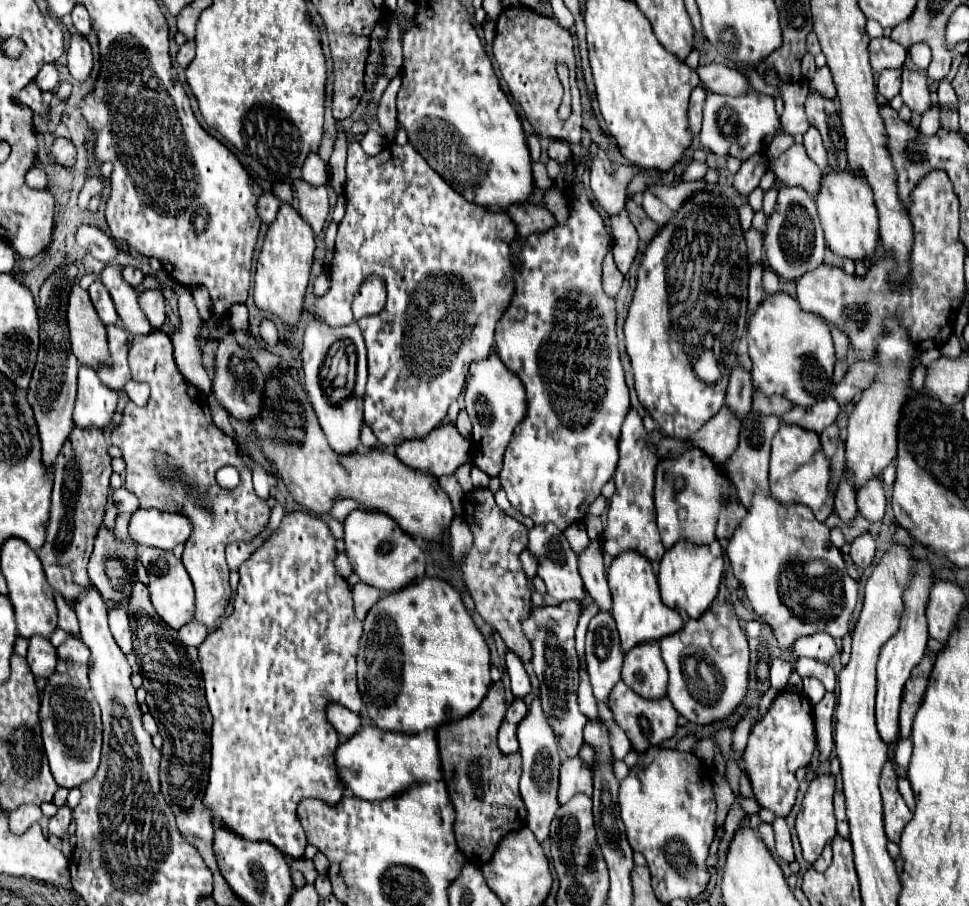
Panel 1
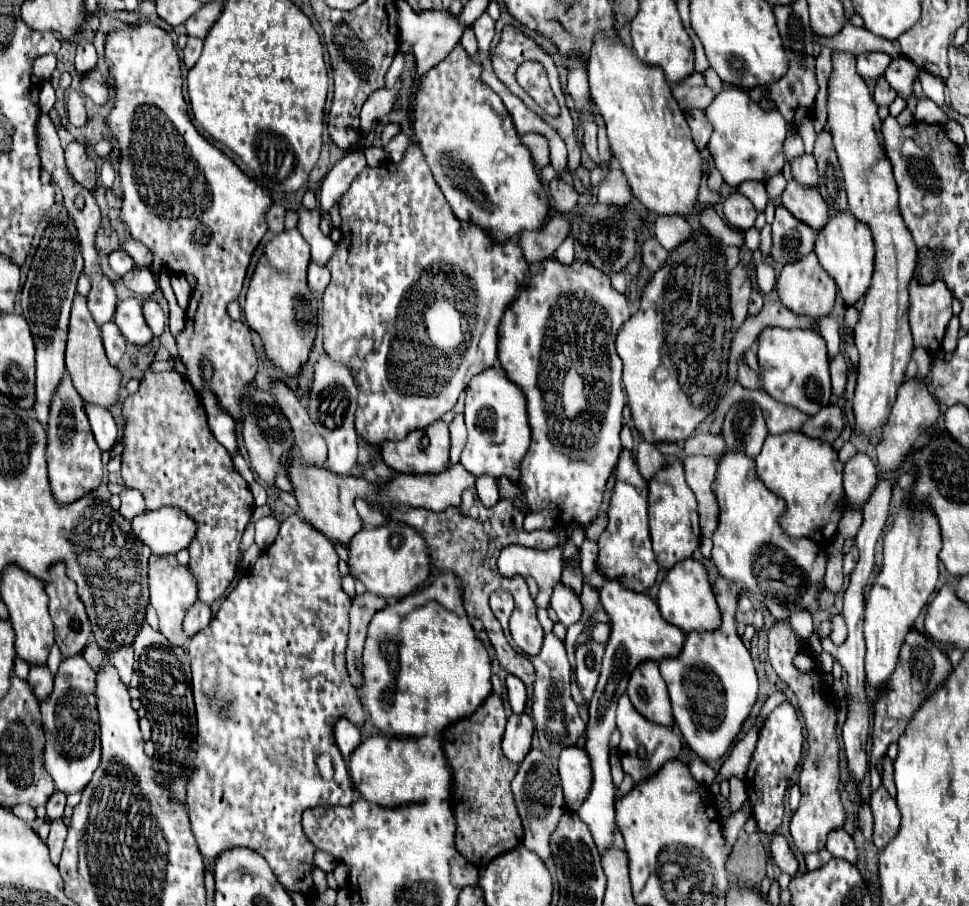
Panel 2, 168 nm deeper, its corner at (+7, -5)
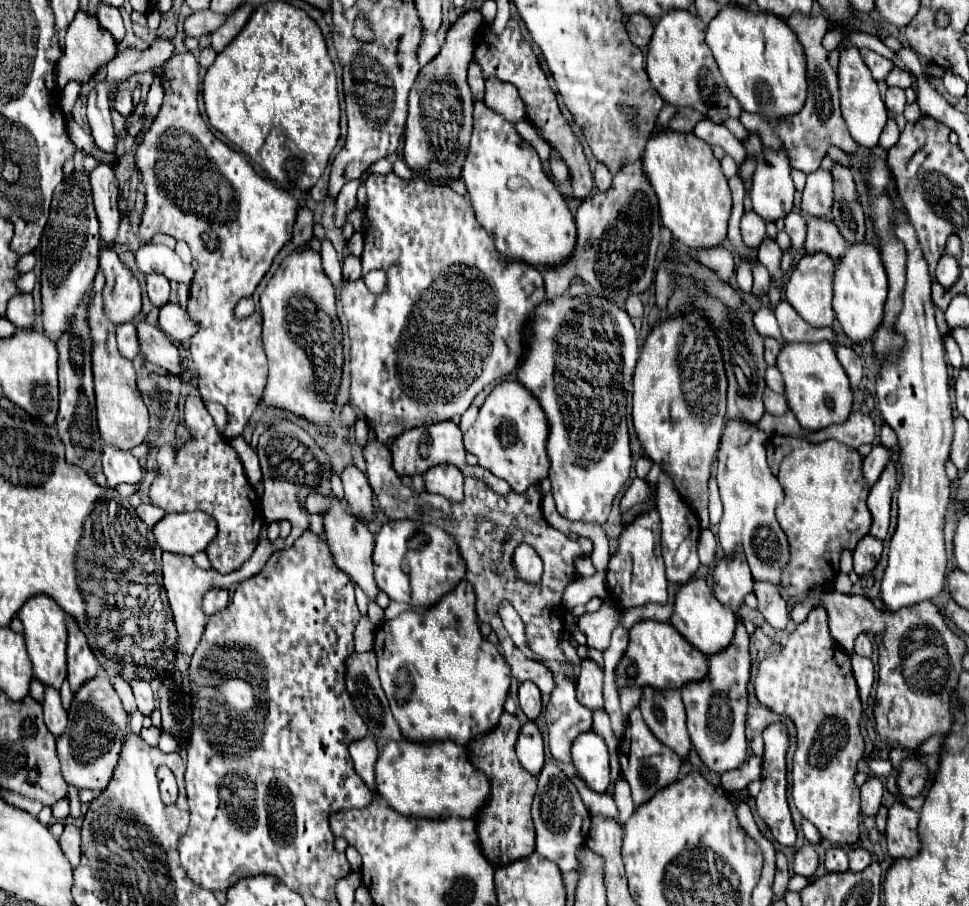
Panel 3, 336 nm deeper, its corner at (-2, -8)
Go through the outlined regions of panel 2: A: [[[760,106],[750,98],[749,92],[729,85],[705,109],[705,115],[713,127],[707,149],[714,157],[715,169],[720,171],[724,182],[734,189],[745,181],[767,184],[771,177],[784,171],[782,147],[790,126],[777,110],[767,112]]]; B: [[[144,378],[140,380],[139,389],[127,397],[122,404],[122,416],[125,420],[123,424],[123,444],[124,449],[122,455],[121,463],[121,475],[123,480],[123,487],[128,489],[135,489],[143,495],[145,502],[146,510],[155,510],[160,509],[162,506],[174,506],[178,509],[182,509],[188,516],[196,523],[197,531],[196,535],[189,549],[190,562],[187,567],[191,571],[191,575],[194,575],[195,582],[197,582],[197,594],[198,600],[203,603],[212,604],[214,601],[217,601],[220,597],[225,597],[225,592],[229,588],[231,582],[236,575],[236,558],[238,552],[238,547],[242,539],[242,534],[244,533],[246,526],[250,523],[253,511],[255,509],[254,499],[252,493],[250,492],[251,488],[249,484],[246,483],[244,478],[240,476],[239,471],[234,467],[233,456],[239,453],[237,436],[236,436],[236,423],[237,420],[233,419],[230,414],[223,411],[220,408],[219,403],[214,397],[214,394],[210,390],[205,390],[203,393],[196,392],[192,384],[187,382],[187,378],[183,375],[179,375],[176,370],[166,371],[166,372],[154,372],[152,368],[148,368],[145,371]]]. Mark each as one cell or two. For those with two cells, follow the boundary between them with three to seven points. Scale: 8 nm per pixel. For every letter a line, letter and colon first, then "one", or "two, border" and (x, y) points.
A: one
B: two, border (201, 393), (201, 403), (206, 414), (208, 427), (215, 439), (232, 456)

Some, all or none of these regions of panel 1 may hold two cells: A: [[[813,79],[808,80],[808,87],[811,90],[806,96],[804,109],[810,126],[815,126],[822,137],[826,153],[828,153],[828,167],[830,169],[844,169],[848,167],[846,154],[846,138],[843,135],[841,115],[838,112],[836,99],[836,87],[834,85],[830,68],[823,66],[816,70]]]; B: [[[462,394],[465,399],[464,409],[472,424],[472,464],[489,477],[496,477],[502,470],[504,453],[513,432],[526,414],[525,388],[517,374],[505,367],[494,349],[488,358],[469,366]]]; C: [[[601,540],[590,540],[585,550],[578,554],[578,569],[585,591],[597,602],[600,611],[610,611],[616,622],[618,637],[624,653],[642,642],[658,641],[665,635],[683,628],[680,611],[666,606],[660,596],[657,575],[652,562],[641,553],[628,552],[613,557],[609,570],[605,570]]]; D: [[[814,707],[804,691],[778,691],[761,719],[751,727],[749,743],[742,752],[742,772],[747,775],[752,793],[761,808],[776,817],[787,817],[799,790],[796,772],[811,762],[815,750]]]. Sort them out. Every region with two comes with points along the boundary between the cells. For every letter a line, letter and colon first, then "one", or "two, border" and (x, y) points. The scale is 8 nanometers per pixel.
A: two, border (811, 90), (817, 90), (823, 95), (835, 99)
B: one
C: two, border (607, 571), (606, 576), (611, 596), (610, 611)
D: one

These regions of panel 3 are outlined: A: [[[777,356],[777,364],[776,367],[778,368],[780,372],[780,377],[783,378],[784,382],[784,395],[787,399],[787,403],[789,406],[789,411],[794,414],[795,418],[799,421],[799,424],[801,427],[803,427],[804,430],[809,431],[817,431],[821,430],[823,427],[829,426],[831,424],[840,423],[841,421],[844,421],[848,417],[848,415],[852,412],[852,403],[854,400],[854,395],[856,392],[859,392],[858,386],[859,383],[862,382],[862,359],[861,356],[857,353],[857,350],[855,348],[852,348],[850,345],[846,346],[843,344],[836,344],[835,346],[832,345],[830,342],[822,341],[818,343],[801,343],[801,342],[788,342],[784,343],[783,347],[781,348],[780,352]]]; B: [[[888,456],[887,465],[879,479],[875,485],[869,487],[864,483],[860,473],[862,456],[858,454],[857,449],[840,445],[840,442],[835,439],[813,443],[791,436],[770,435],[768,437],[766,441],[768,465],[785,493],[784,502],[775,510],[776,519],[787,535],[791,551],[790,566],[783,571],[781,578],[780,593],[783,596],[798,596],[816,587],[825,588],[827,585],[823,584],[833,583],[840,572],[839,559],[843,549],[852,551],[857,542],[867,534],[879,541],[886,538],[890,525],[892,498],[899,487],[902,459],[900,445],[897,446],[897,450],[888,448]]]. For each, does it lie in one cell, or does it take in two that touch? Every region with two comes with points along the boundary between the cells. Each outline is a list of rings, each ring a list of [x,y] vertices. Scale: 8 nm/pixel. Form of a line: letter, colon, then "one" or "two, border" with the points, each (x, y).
A: two, border (835, 346), (836, 358), (848, 377), (850, 387), (855, 392)
B: two, border (870, 487), (865, 501), (866, 508), (871, 516), (868, 533)

